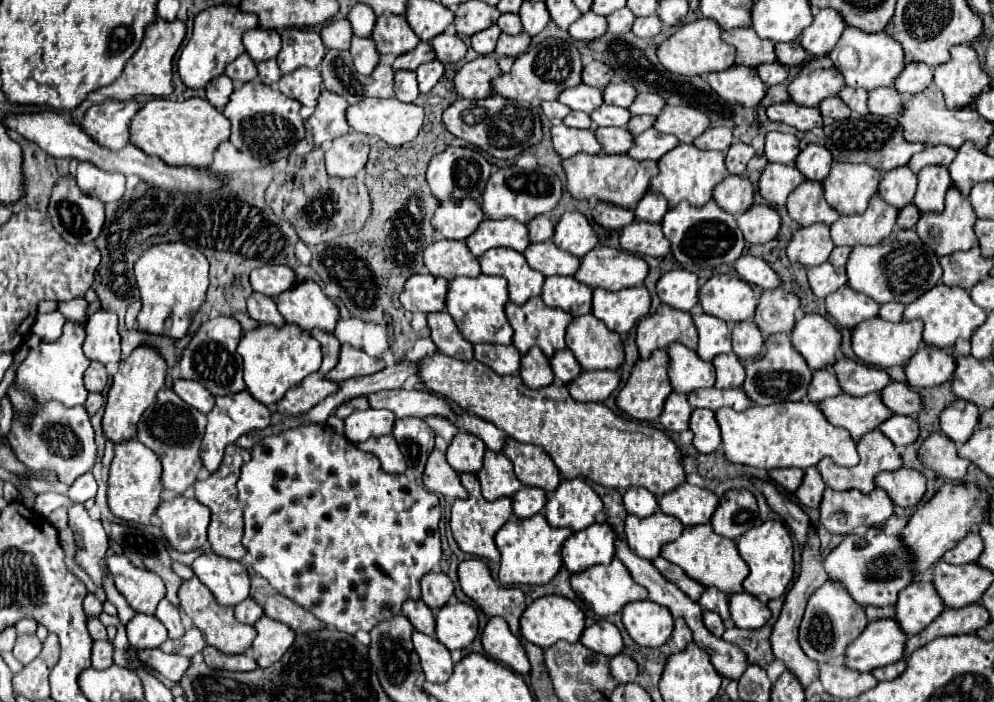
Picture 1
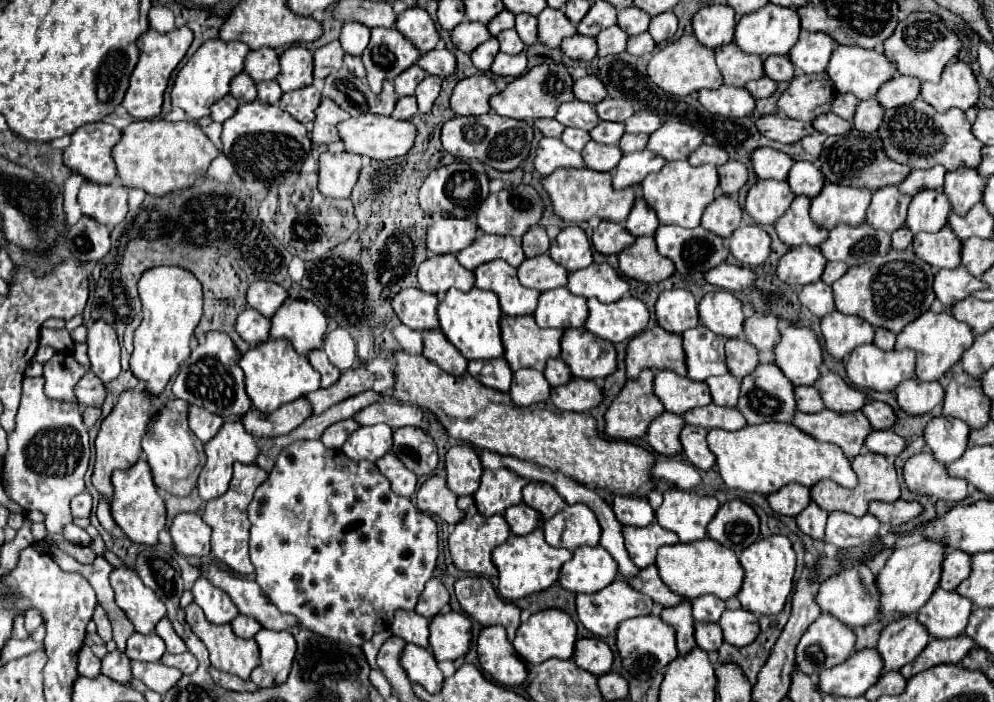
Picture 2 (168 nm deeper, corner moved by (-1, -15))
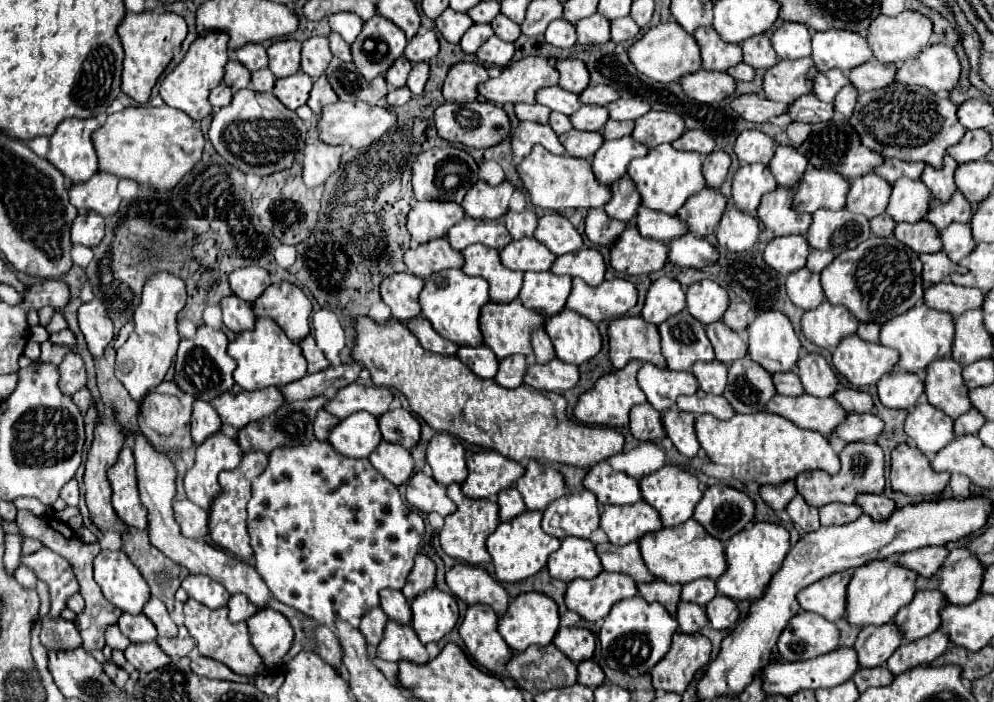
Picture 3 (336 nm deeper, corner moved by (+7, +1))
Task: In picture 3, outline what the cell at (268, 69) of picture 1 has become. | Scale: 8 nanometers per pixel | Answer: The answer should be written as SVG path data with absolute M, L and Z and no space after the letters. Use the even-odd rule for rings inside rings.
M263 68L251 74L251 88L257 92L271 92L273 84L275 84L275 76L269 68Z

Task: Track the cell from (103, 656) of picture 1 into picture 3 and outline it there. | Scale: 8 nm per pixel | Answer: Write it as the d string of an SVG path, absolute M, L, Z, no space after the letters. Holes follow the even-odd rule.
M45 616L41 628L41 644L47 650L75 650L83 644L83 640L73 622L67 622L63 618L49 620Z

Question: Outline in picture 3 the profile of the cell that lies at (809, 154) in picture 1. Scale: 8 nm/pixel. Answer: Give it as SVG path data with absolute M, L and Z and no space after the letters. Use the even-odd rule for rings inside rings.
M779 146L773 156L773 164L769 162L769 168L773 166L771 172L779 186L797 188L805 170L807 170L807 164L809 164L809 160L797 148Z

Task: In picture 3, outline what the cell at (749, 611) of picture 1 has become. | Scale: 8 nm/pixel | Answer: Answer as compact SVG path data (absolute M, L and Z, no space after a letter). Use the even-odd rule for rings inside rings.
M715 596L707 606L707 618L709 618L709 624L717 630L727 630L727 628L733 628L739 620L739 608L737 608L737 602L735 600L729 600L727 596Z

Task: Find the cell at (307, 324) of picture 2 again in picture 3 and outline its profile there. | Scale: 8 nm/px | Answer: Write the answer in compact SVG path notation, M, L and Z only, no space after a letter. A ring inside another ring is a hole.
M291 282L271 284L255 302L253 312L257 318L273 318L289 340L299 342L309 334L309 314L311 302L301 288Z

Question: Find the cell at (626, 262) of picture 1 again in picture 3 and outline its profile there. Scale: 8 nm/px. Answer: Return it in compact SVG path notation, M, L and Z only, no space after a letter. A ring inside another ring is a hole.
M581 248L571 254L559 256L553 266L553 274L567 274L571 278L579 276L589 286L599 286L605 280L605 260L599 250L593 248Z

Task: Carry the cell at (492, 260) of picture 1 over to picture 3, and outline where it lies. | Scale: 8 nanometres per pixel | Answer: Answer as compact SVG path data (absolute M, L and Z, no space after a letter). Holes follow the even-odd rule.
M473 244L463 250L463 272L469 276L481 276L491 286L491 300L509 302L515 300L523 286L523 274L509 270L501 264L499 252L483 244Z

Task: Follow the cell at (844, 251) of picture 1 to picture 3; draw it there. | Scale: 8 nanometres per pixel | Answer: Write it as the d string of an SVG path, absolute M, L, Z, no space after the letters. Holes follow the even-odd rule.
M811 250L809 258L807 258L807 268L809 268L811 272L821 272L825 266L829 266L829 264L831 264L831 260L833 260L833 258L835 258L835 256L833 256L831 252Z

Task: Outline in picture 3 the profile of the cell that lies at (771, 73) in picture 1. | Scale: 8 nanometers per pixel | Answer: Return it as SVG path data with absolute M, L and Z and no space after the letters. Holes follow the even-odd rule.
M741 62L741 64L733 66L733 68L729 68L727 74L733 76L735 80L753 80L753 78L755 78L755 70L749 68L749 64L745 64L745 62Z

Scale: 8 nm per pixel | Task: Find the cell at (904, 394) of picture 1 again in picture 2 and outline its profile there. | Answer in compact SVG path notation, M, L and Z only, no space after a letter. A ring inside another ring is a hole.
M867 402L861 412L869 418L869 424L873 430L885 430L895 424L895 412L885 402Z

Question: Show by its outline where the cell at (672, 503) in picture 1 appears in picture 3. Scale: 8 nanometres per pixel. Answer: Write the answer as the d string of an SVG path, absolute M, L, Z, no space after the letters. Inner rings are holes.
M665 464L657 472L645 476L639 482L639 486L641 486L643 500L647 504L651 504L659 512L665 528L673 528L673 526L683 524L685 520L689 520L693 516L693 510L695 510L697 502L703 496L703 490L701 490L701 484L697 480L697 476L687 472L687 470L683 470L683 468L679 468L679 466L673 466L673 464Z

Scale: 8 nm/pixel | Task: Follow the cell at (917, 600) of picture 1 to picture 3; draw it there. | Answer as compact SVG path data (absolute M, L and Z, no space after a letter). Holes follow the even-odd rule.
M881 624L881 626L865 626L861 628L855 650L859 654L859 664L863 668L875 668L887 662L891 652L895 652L897 646L903 642L903 632L897 628L897 624Z

